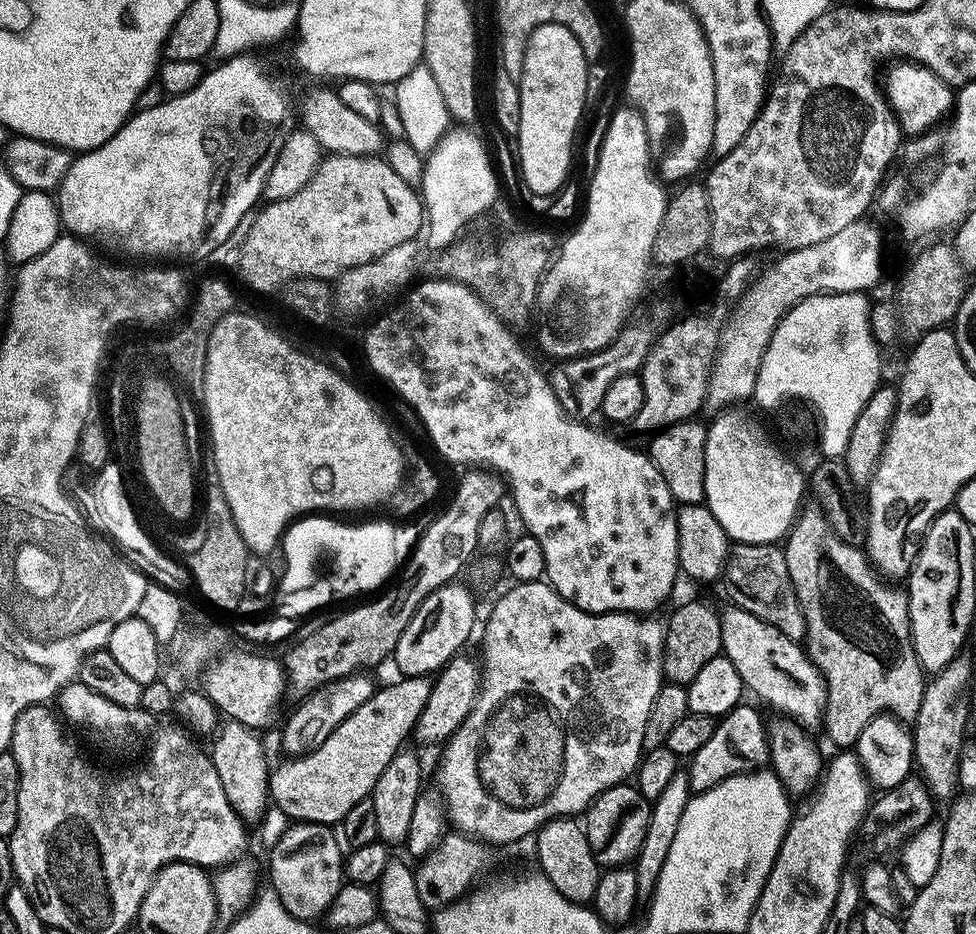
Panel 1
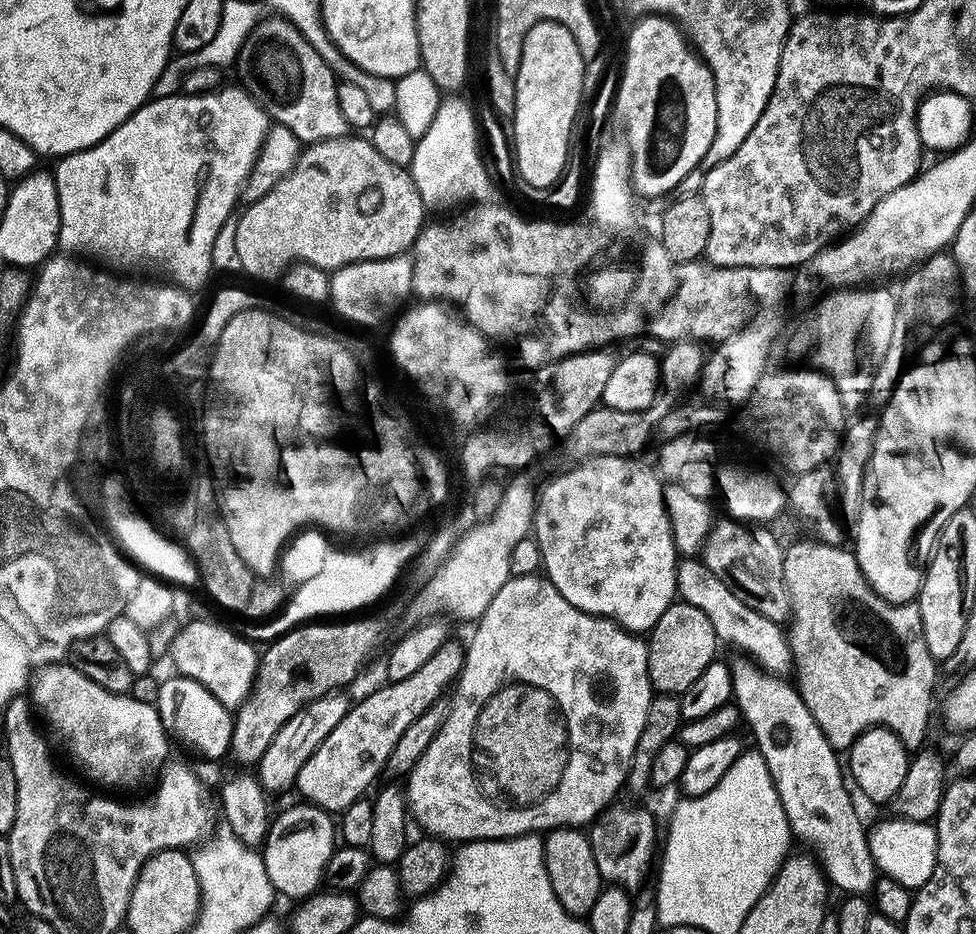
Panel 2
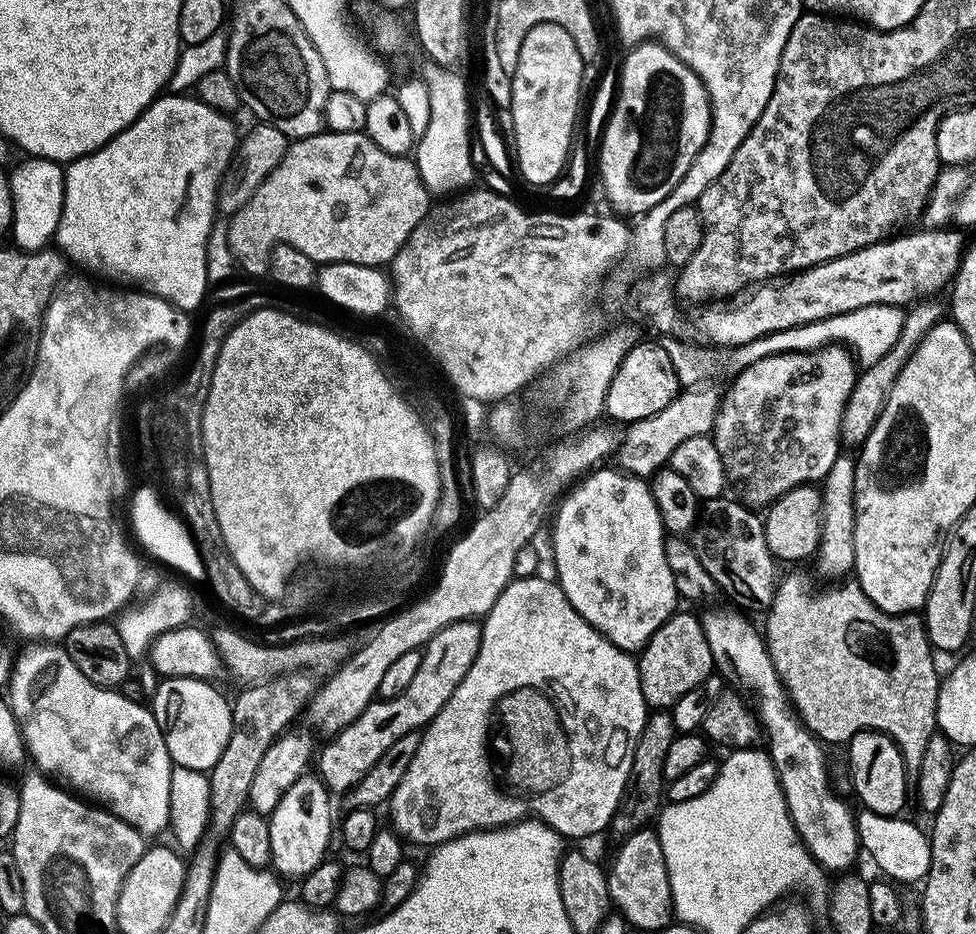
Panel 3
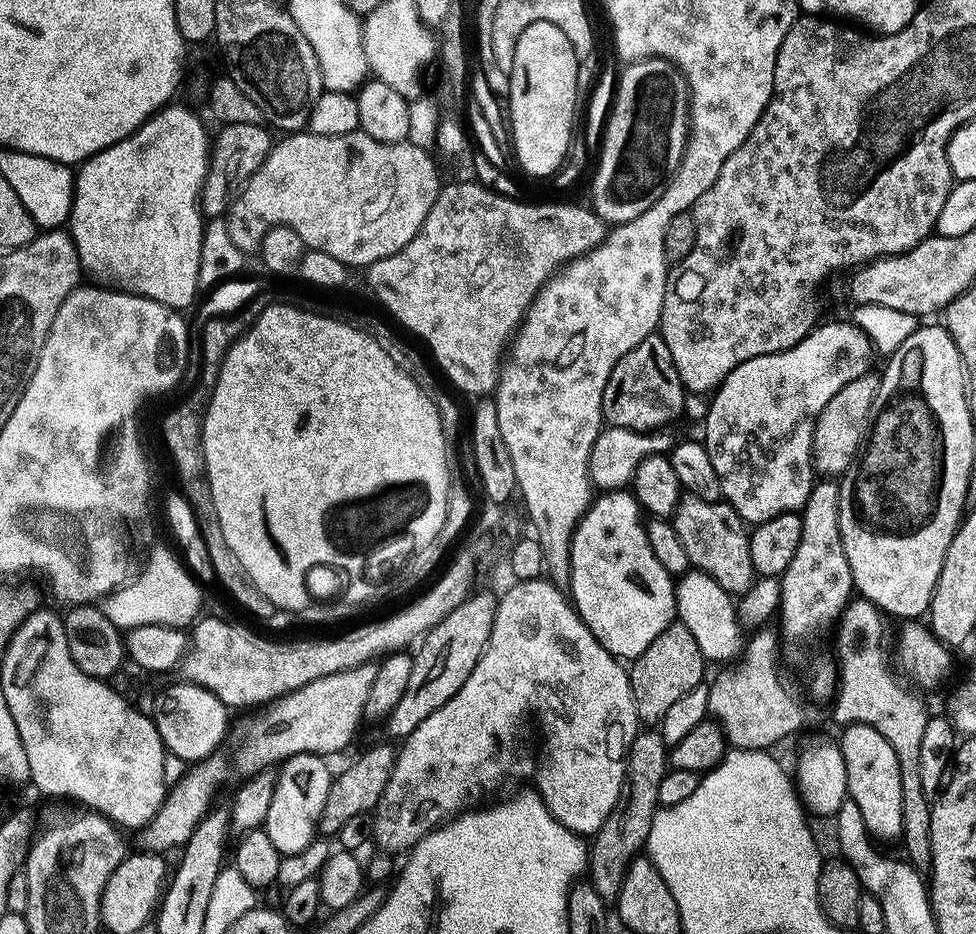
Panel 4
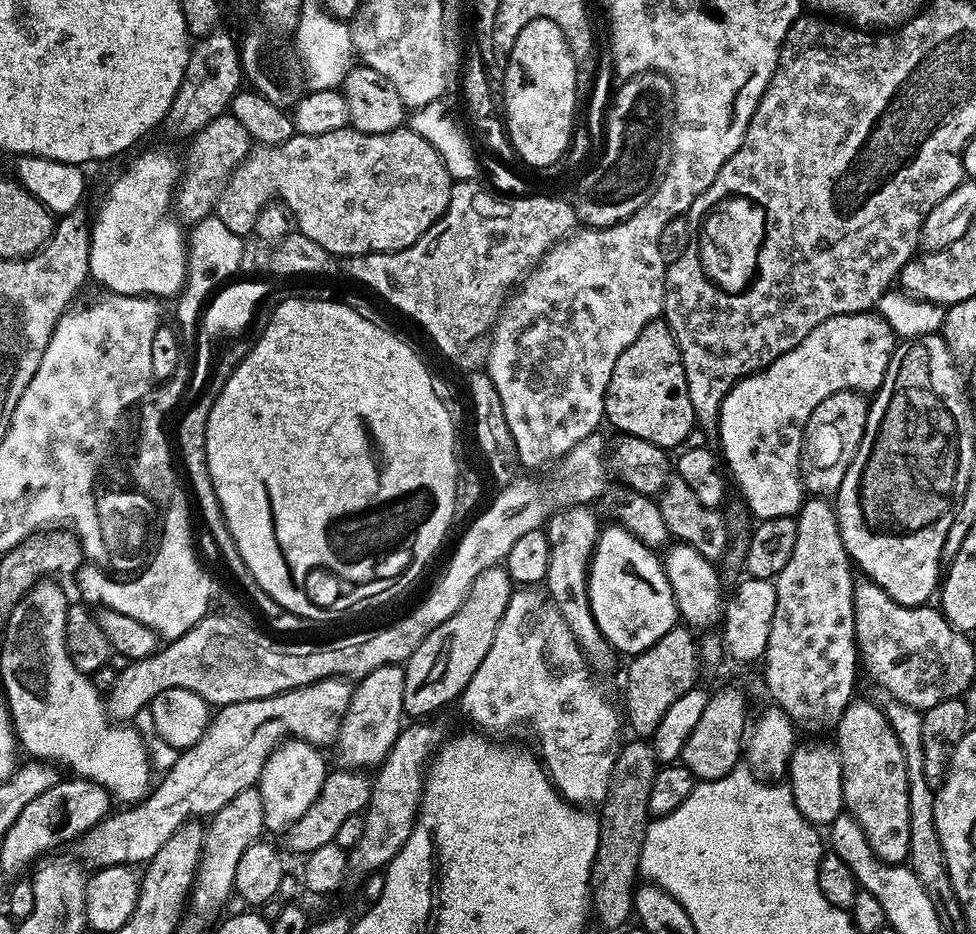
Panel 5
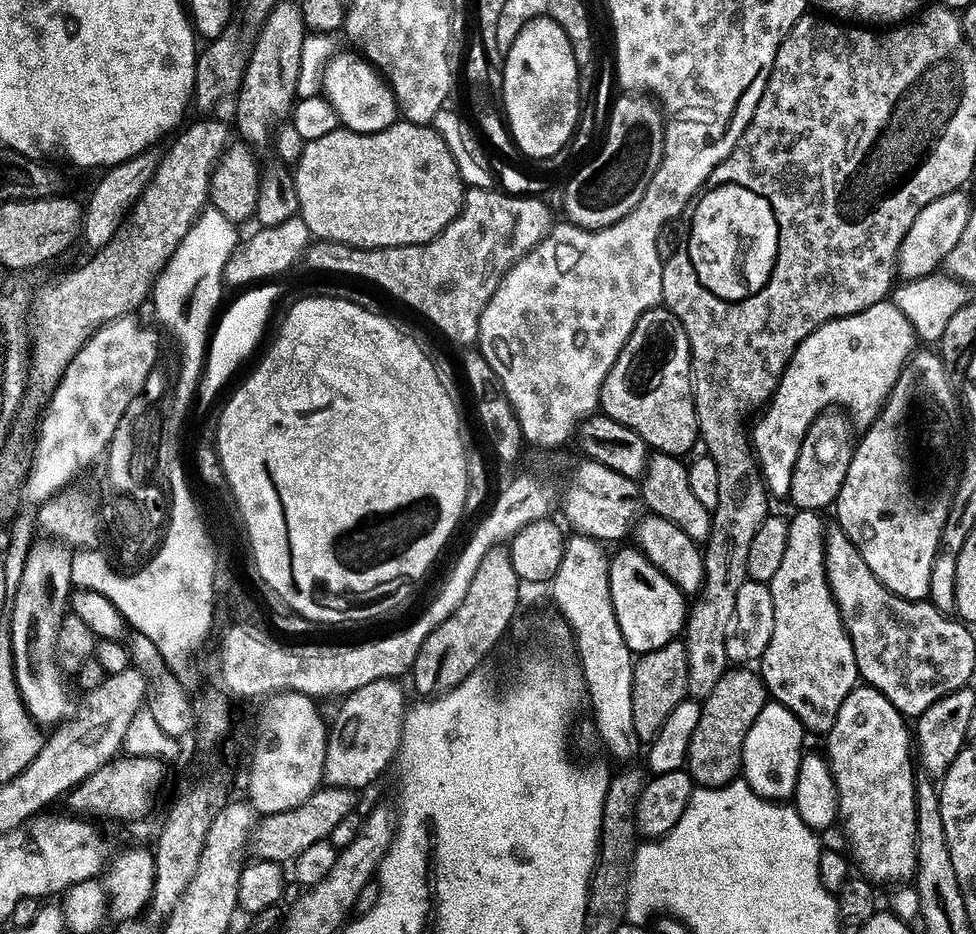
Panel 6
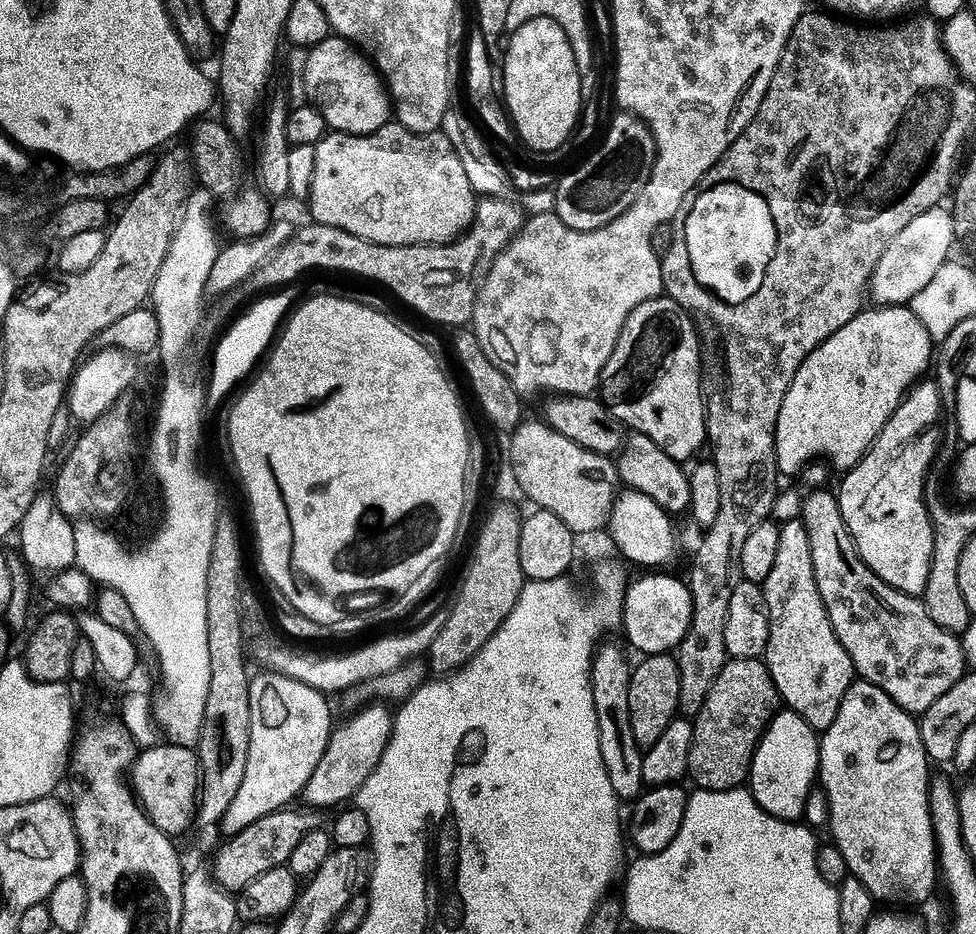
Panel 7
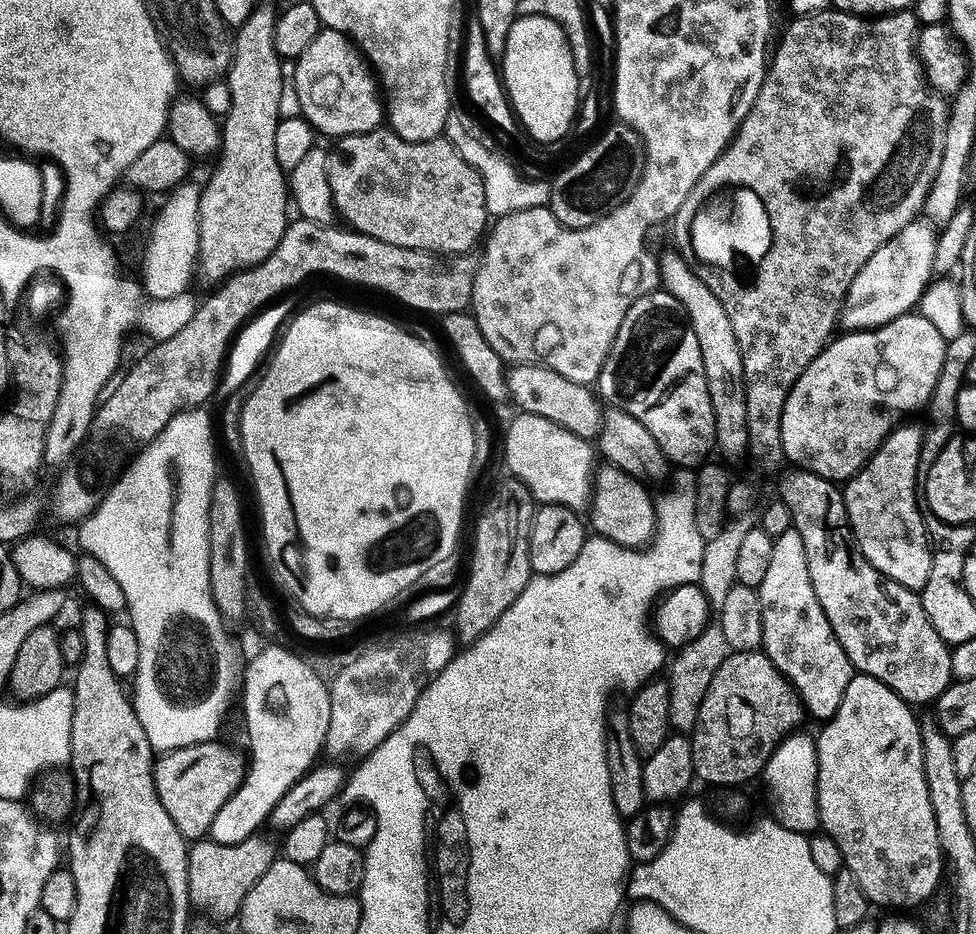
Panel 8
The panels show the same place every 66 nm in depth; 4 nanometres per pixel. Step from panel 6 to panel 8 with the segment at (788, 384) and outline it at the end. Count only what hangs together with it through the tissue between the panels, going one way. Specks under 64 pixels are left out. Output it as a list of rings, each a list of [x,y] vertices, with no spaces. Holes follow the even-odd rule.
[[[922,314],[903,316],[886,326],[873,328],[870,332],[849,332],[829,343],[824,353],[802,374],[802,378],[796,383],[790,398],[786,402],[786,410],[782,414],[782,442],[784,443],[784,454],[787,463],[789,465],[792,463],[792,466],[795,466],[797,469],[807,469],[815,475],[821,476],[822,479],[833,482],[847,482],[852,477],[857,476],[863,468],[868,467],[868,461],[883,446],[890,433],[896,431],[898,425],[903,421],[900,420],[903,416],[908,416],[911,412],[918,411],[919,408],[921,410],[927,409],[931,405],[932,396],[938,386],[938,378],[942,374],[944,363],[946,362],[948,345],[949,341],[944,340],[942,334],[938,334],[934,322],[930,322],[930,318],[926,318]]]

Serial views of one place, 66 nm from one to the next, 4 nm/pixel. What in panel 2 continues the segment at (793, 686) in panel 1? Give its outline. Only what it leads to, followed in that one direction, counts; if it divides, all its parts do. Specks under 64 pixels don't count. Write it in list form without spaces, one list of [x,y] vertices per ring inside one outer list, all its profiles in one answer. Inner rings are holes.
[[[681,559],[677,563],[676,588],[679,599],[690,606],[698,606],[710,622],[714,622],[714,630],[721,645],[729,644],[737,648],[753,664],[764,669],[770,676],[784,678],[793,671],[792,647],[788,645],[785,629],[775,624],[770,618],[762,618],[758,610],[750,610],[746,602],[742,602],[732,588],[726,586],[724,580],[718,578],[699,559]]]

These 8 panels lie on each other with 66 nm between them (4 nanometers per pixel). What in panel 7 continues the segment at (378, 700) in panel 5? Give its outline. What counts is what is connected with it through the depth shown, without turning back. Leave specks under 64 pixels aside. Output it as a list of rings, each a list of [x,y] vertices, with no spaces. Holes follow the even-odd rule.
[[[380,702],[371,706],[364,706],[357,716],[352,716],[344,725],[333,731],[326,754],[322,754],[322,762],[318,762],[318,770],[306,782],[302,793],[307,807],[312,810],[325,810],[324,808],[336,808],[355,801],[356,795],[362,790],[362,786],[370,778],[386,750],[386,746],[392,737],[393,713],[387,712],[385,705]]]

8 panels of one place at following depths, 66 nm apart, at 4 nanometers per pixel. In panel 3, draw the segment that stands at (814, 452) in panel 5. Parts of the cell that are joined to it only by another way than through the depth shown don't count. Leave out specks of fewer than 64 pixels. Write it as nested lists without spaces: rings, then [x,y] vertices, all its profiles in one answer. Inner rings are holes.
[[[926,300],[913,305],[905,315],[902,334],[895,343],[894,350],[857,377],[856,386],[840,419],[840,434],[845,443],[847,441],[856,444],[855,446],[862,446],[868,440],[906,362],[916,352],[917,346],[925,340],[926,334],[943,321],[942,308],[936,303],[938,302],[934,300]]]

